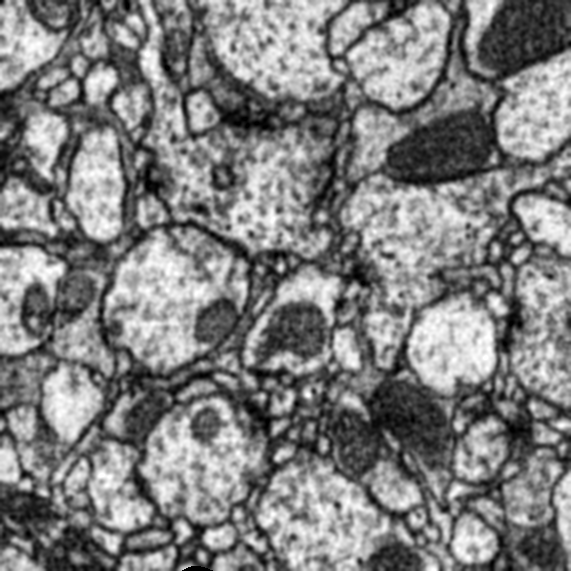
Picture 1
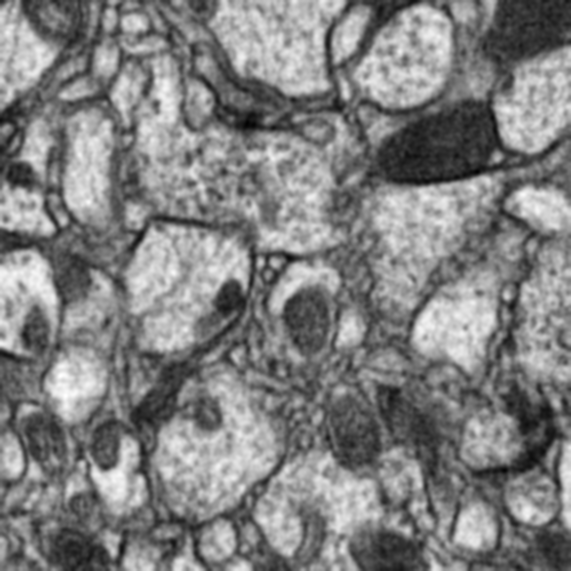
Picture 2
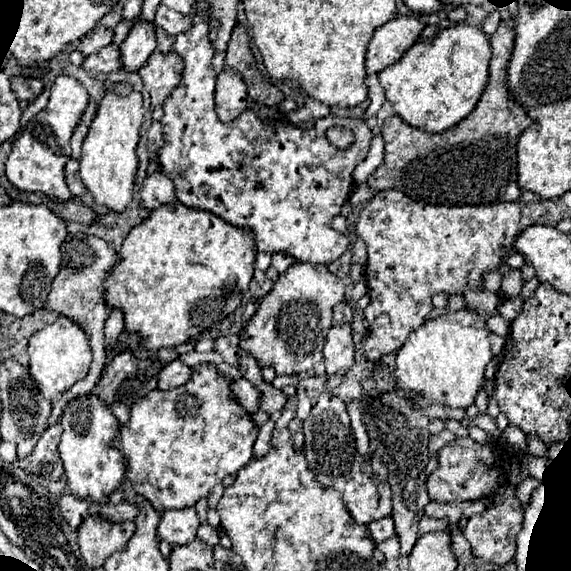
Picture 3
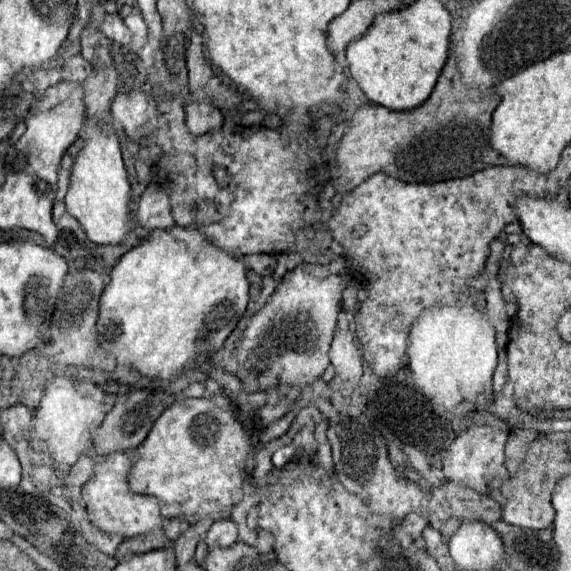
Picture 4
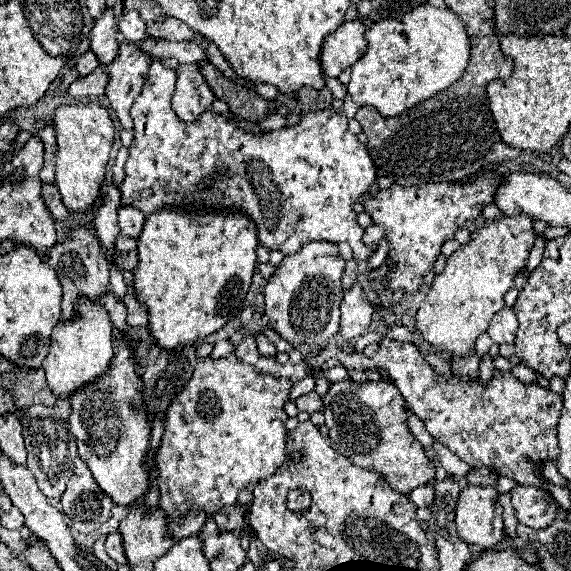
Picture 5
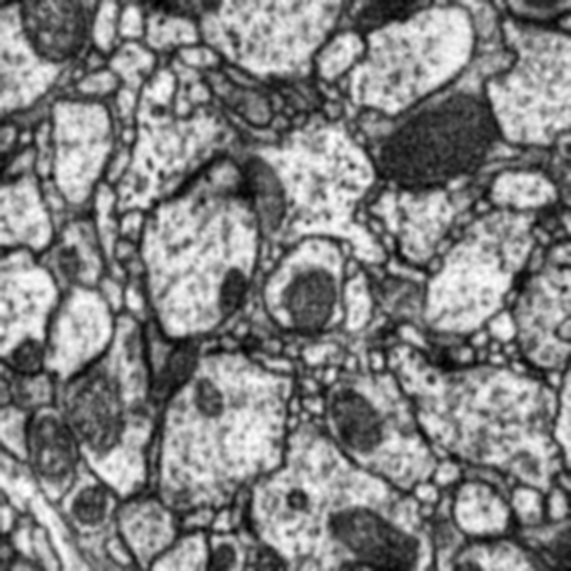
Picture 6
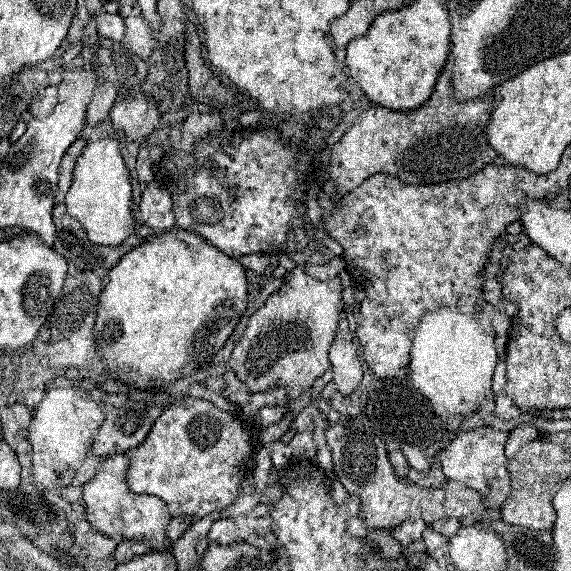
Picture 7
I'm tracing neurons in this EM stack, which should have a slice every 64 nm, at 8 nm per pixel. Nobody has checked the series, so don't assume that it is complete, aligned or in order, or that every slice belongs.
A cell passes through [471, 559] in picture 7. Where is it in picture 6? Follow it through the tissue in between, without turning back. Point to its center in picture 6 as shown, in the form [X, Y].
[479, 511]

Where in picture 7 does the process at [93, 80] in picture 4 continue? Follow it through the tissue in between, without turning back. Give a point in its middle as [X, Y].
[104, 101]

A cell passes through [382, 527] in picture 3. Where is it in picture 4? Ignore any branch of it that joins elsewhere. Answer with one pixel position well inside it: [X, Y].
[414, 525]

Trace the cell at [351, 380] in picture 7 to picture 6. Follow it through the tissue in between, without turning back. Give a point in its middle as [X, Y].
[358, 304]

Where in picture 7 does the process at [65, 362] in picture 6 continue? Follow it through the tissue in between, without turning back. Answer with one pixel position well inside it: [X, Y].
[65, 425]

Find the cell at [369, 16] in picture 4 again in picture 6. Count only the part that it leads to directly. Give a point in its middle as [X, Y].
[335, 59]

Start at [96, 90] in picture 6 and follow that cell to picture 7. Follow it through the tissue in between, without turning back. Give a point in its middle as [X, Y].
[43, 104]

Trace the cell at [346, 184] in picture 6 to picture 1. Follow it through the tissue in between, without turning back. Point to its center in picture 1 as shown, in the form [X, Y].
[278, 174]

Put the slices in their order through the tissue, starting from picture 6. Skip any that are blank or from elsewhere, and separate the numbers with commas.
6, 5, 2, 3, 1, 4, 7

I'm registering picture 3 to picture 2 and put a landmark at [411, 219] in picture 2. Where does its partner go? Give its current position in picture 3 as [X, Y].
[420, 239]

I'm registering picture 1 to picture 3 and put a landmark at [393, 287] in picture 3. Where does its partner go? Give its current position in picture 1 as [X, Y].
[392, 270]

